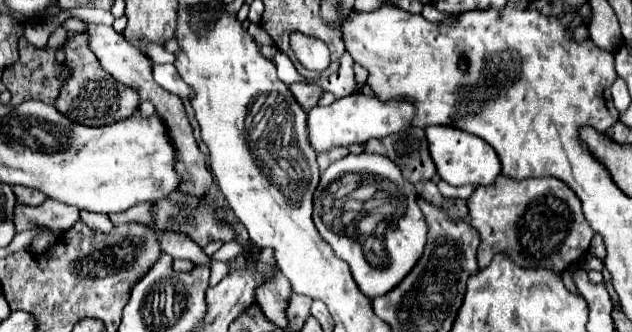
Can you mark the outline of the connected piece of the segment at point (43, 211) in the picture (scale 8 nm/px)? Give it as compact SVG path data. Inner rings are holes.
M46 199L38 207L18 205L16 207L16 231L32 229L32 225L44 225L52 231L68 231L80 219L80 211L72 205L64 205L52 199Z

